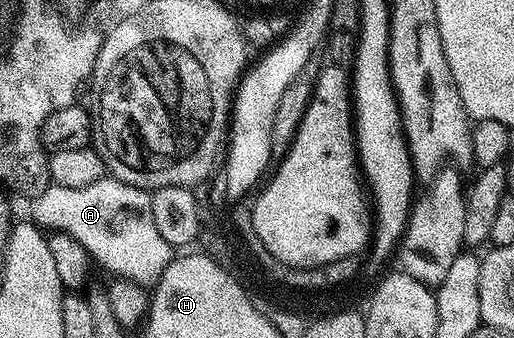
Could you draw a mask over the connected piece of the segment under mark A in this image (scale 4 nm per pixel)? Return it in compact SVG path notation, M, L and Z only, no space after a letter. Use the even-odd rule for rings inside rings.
M104 175L99 181L87 187L70 188L50 184L47 190L30 202L30 220L36 225L49 231L58 231L73 235L81 247L85 247L88 256L96 266L108 269L109 274L116 278L133 280L144 287L158 281L165 267L173 259L173 247L165 243L161 231L153 223L153 207L151 206L151 193L146 189L138 189L116 177Z

